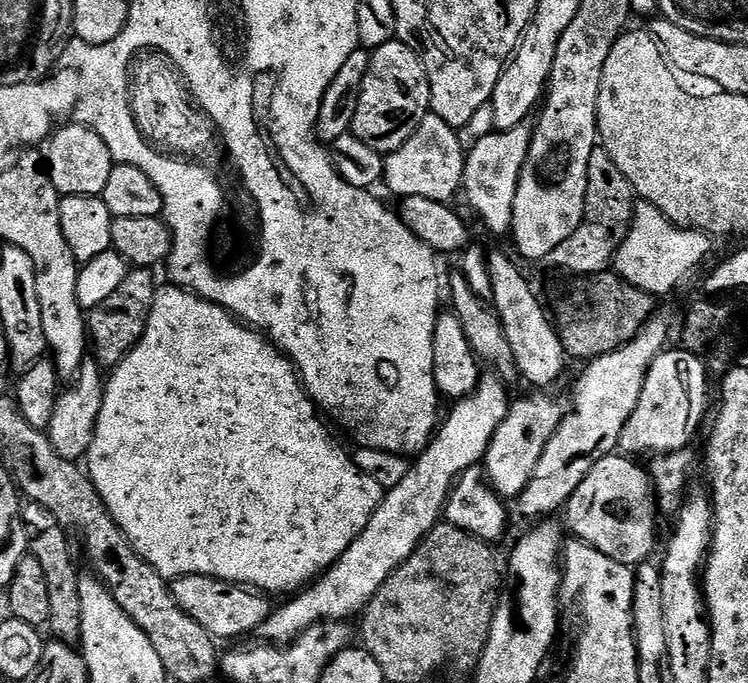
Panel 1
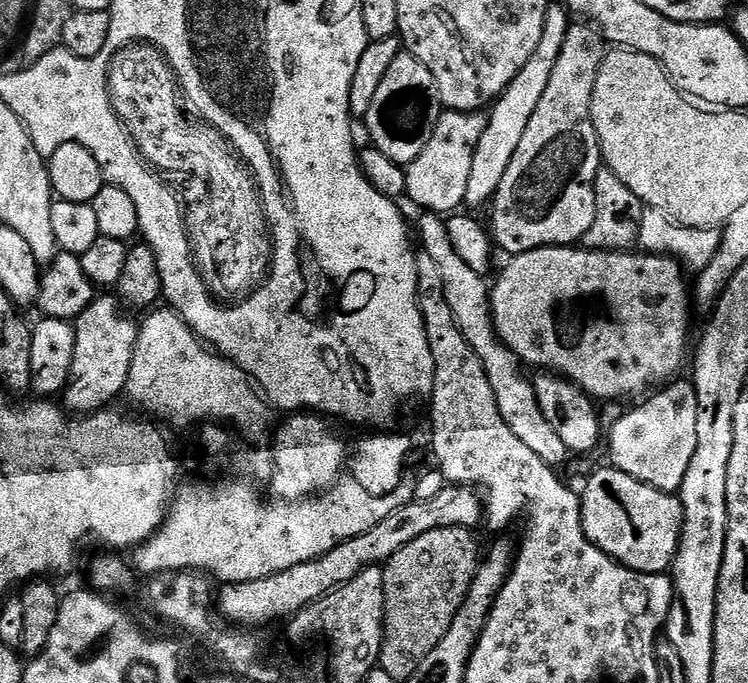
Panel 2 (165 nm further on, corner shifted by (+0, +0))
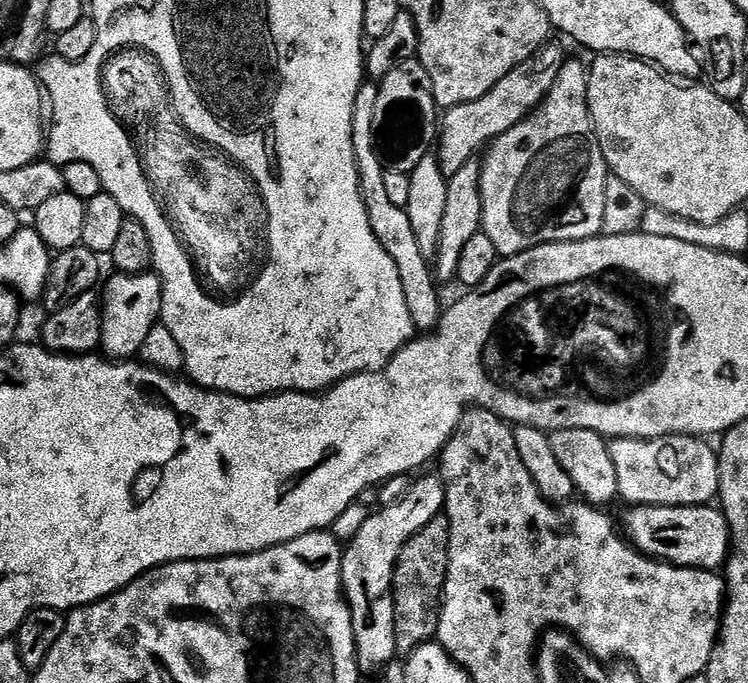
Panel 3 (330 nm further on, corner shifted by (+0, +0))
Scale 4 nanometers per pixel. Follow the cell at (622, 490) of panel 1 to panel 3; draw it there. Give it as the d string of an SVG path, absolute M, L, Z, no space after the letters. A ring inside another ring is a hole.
M638 504L627 509L622 520L622 532L637 552L677 564L680 568L720 570L730 555L728 523L723 512L716 506L646 506Z

